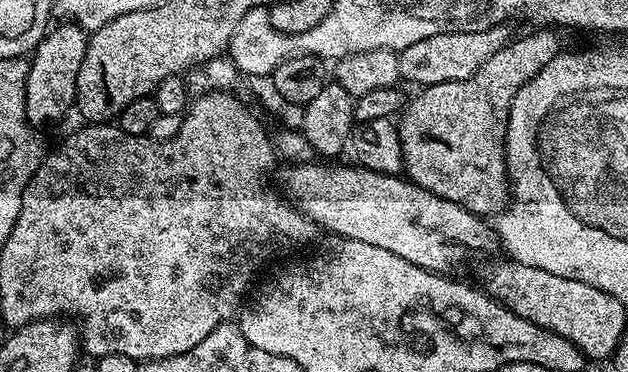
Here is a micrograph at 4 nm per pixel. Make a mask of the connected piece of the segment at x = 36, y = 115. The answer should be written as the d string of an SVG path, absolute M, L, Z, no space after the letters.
M60 22L57 25L57 28L55 25L45 32L40 45L30 56L24 109L28 123L32 126L52 124L62 119L68 111L73 111L76 102L78 69L82 66L82 58L86 58L89 33L71 22Z

